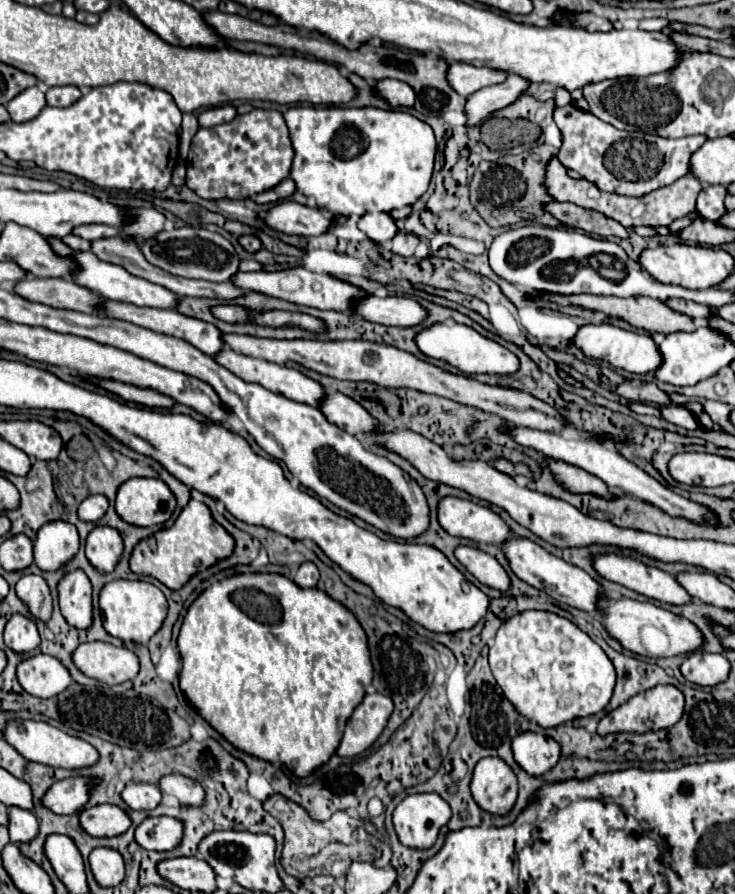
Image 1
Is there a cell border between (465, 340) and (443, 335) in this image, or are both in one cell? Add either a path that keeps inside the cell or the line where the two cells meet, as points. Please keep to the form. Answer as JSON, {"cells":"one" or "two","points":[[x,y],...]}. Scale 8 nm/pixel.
{"cells":"one","points":[[454,340]]}

